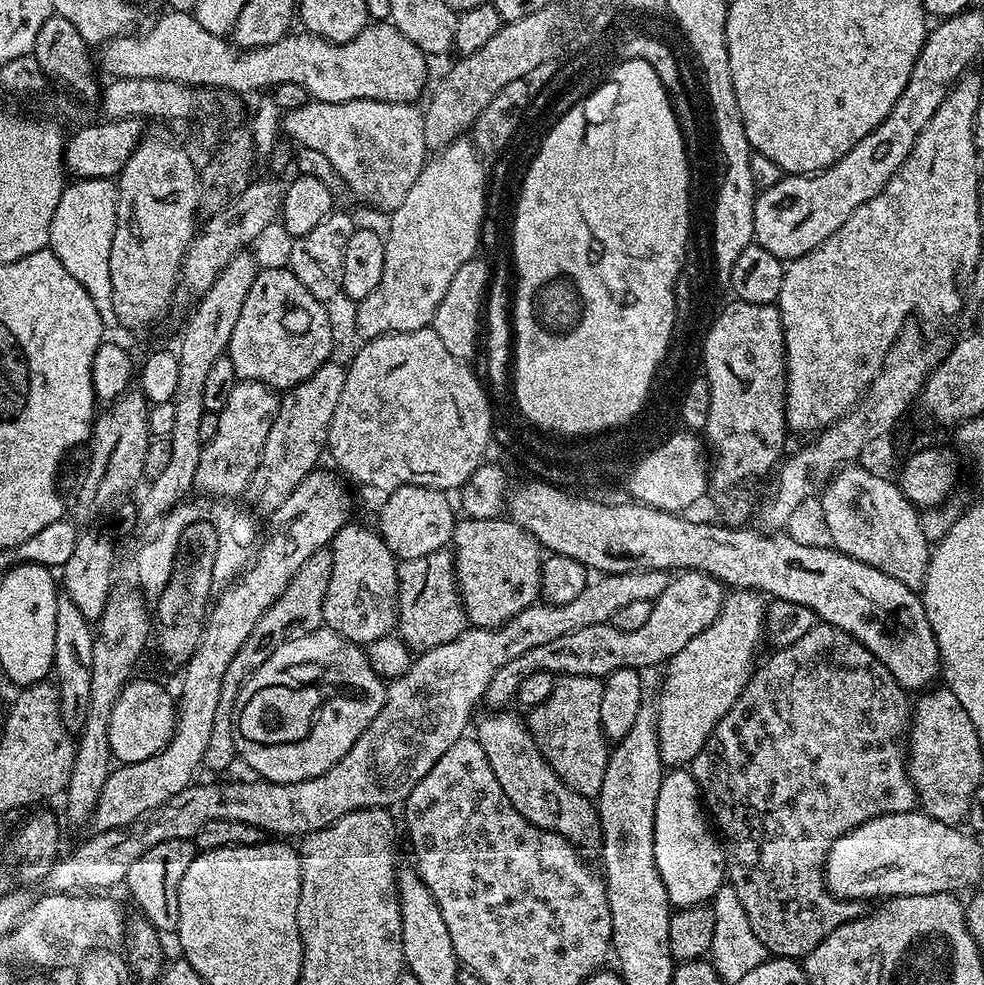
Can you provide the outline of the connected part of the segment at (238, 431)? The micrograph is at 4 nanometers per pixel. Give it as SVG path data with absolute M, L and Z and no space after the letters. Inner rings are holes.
M241 380L234 390L230 390L230 398L219 412L218 430L214 430L214 438L207 440L200 449L198 474L194 474L197 493L200 491L208 496L224 496L220 498L236 498L239 492L240 495L247 493L248 483L258 466L258 458L262 458L266 434L270 434L270 426L279 408L280 396L262 382Z

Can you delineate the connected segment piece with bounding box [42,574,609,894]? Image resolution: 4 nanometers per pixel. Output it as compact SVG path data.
M596 574L589 579L588 584L582 590L582 594L578 594L578 598L573 598L572 601L565 604L549 604L547 602L537 602L531 608L527 608L524 612L519 612L512 620L506 621L500 628L465 628L462 634L458 634L458 638L454 638L454 642L446 642L442 646L434 646L428 652L421 652L412 661L412 665L408 667L406 672L398 677L398 679L391 681L387 685L384 693L384 705L378 714L378 718L374 718L374 722L370 722L370 726L366 726L366 730L362 730L362 734L358 738L358 742L354 742L354 746L350 746L348 753L340 759L337 764L330 766L330 770L326 770L326 774L322 774L318 778L306 778L302 782L290 782L289 784L273 784L272 781L263 778L251 778L252 780L240 780L237 784L200 784L201 782L193 782L188 785L188 788L182 790L181 793L175 794L165 804L158 805L156 808L150 810L148 813L142 814L136 821L130 822L129 825L124 825L118 829L106 829L104 831L95 831L94 836L89 840L84 840L76 848L76 853L73 856L61 855L56 863L48 869L47 876L43 877L42 884L45 884L45 889L48 892L67 892L69 894L92 894L97 890L112 890L115 884L123 885L128 878L128 871L130 866L134 866L134 862L138 862L138 858L142 858L142 854L146 854L146 850L154 850L154 846L158 846L162 842L174 842L175 840L192 840L197 834L198 830L202 830L202 826L206 826L206 822L210 822L214 818L226 818L227 820L237 820L238 822L246 822L250 826L259 828L261 833L268 834L273 832L273 837L276 838L292 838L288 836L296 836L295 838L303 838L310 835L312 832L322 830L326 826L330 826L338 818L342 818L346 814L350 814L354 810L362 810L363 808L386 808L391 809L392 804L396 806L403 805L407 800L408 795L414 790L414 786L418 786L418 782L422 782L422 778L426 778L426 774L430 774L430 770L434 766L434 762L438 762L438 758L442 758L442 754L446 754L446 750L450 750L450 746L454 746L454 742L458 742L465 735L464 732L469 731L470 721L473 719L472 711L476 708L476 703L481 703L484 691L487 684L493 678L494 674L506 663L510 662L520 654L526 653L528 650L534 649L536 646L542 646L543 643L551 642L556 638L563 635L570 634L572 631L578 630L580 627L594 626L595 624L609 623L604 618L604 611L602 610L602 585L605 582L604 574Z

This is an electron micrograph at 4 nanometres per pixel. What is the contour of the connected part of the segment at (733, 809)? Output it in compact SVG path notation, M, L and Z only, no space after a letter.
M817 622L813 628L806 630L806 634L802 634L802 638L798 638L798 642L771 654L773 656L764 665L761 663L753 671L747 686L734 702L734 706L730 706L722 722L714 726L710 738L706 738L706 746L702 746L702 750L698 750L692 760L690 771L700 788L703 803L722 837L726 880L734 886L734 890L738 890L738 898L746 910L746 918L750 918L750 930L754 930L758 942L762 942L762 946L766 946L766 950L773 957L799 961L808 956L810 950L814 950L814 946L818 946L818 942L826 938L826 934L834 934L838 926L857 920L862 915L861 901L839 900L824 883L824 863L832 843L842 834L873 820L875 816L910 812L917 807L916 787L908 777L906 755L906 737L912 722L914 704L910 699L909 689L903 688L894 678L894 674L890 674L890 670L886 670L886 666L882 666L882 662L878 662L878 658L874 658L874 654L870 654L866 646L862 646L862 642L858 642L849 632L843 632L829 624Z

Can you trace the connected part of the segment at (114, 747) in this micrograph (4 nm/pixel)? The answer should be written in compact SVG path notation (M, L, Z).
M129 679L110 710L108 738L113 761L120 764L142 762L157 756L170 742L176 729L176 705L174 696L156 680Z

